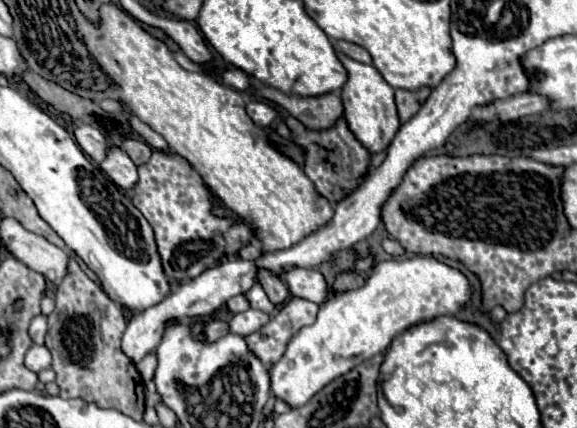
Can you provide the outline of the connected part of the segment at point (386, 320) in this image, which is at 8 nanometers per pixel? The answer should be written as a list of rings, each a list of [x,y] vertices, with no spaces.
[[[411,256],[411,258],[393,258],[393,260],[377,262],[371,268],[371,274],[361,288],[343,292],[333,300],[327,300],[319,308],[315,324],[301,328],[291,338],[283,358],[271,366],[271,390],[277,398],[285,400],[287,404],[295,408],[303,406],[337,376],[347,374],[363,360],[369,360],[371,356],[385,352],[389,342],[409,326],[415,326],[425,320],[433,320],[443,314],[457,314],[465,308],[471,296],[473,296],[473,286],[469,278],[461,270],[447,266],[445,262],[439,262],[433,256]]]

